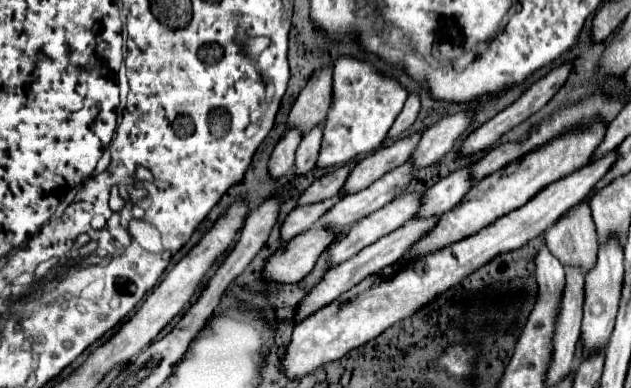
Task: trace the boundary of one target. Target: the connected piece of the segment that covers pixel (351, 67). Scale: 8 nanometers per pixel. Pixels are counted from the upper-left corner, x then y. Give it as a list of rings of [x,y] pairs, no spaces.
[[[342,56],[334,64],[332,76],[332,106],[328,110],[324,130],[322,130],[322,146],[316,168],[344,166],[362,154],[372,154],[382,146],[386,132],[392,122],[400,114],[408,92],[388,76],[380,76],[368,62],[360,62],[356,58]]]

